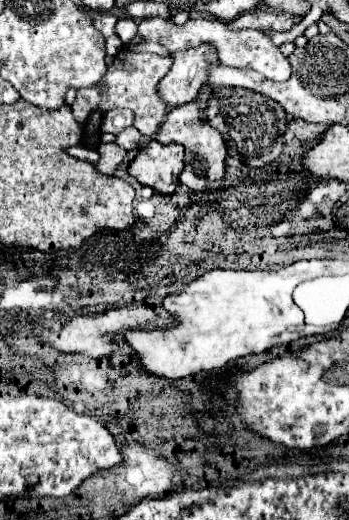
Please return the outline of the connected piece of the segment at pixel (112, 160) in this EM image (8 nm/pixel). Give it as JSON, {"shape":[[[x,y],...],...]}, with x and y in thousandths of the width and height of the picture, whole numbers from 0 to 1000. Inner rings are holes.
{"shape":[[[330,273],[324,277],[289,277],[284,281],[284,312],[272,312],[272,323],[278,323],[278,331],[289,331],[289,335],[307,335],[307,338],[318,338],[318,331],[335,323],[335,315],[358,304],[358,288],[352,285],[341,285]]]}

